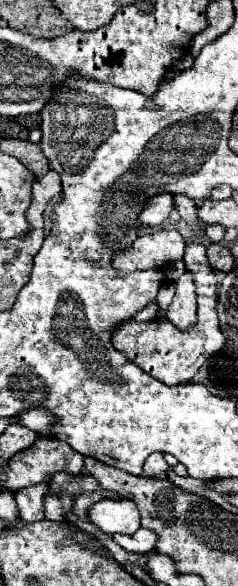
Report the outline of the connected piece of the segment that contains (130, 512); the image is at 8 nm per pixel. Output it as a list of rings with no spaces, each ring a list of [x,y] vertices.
[[[103,499],[89,509],[89,517],[107,535],[115,535],[115,533],[131,535],[141,527],[139,523],[141,515],[137,507],[133,505],[133,501],[129,499],[121,499],[121,501]]]

